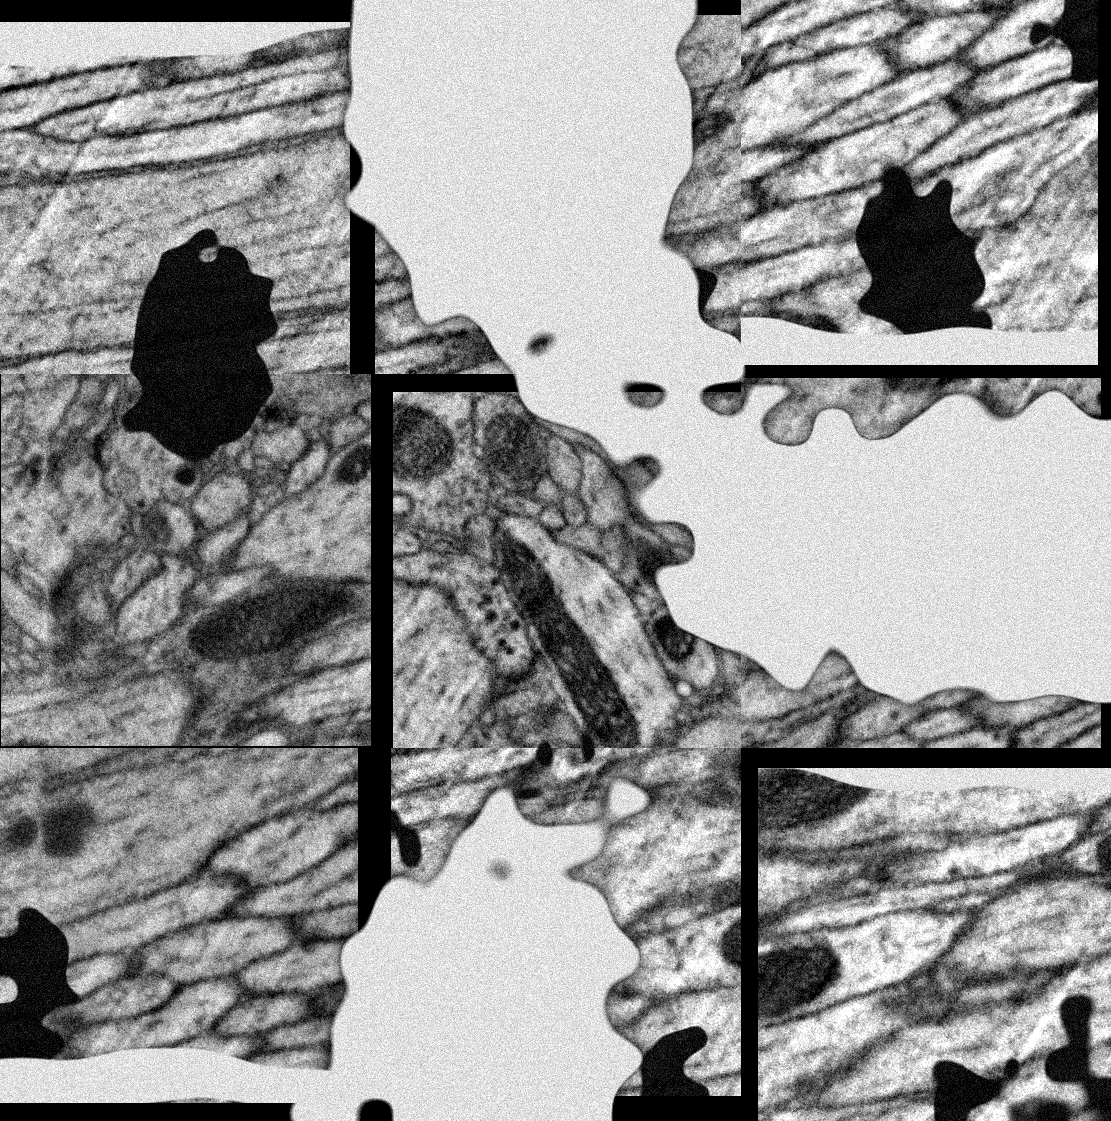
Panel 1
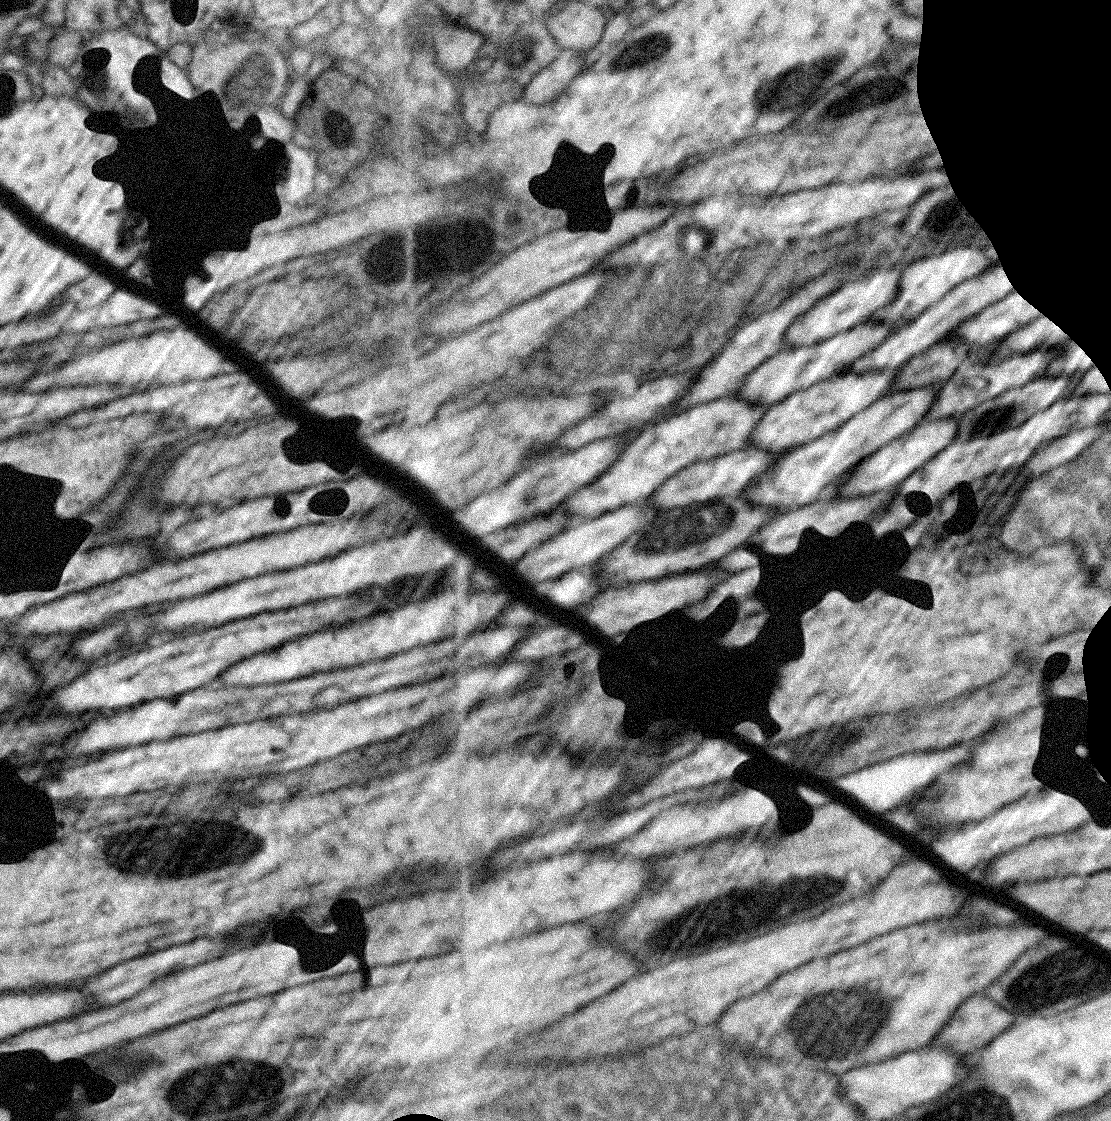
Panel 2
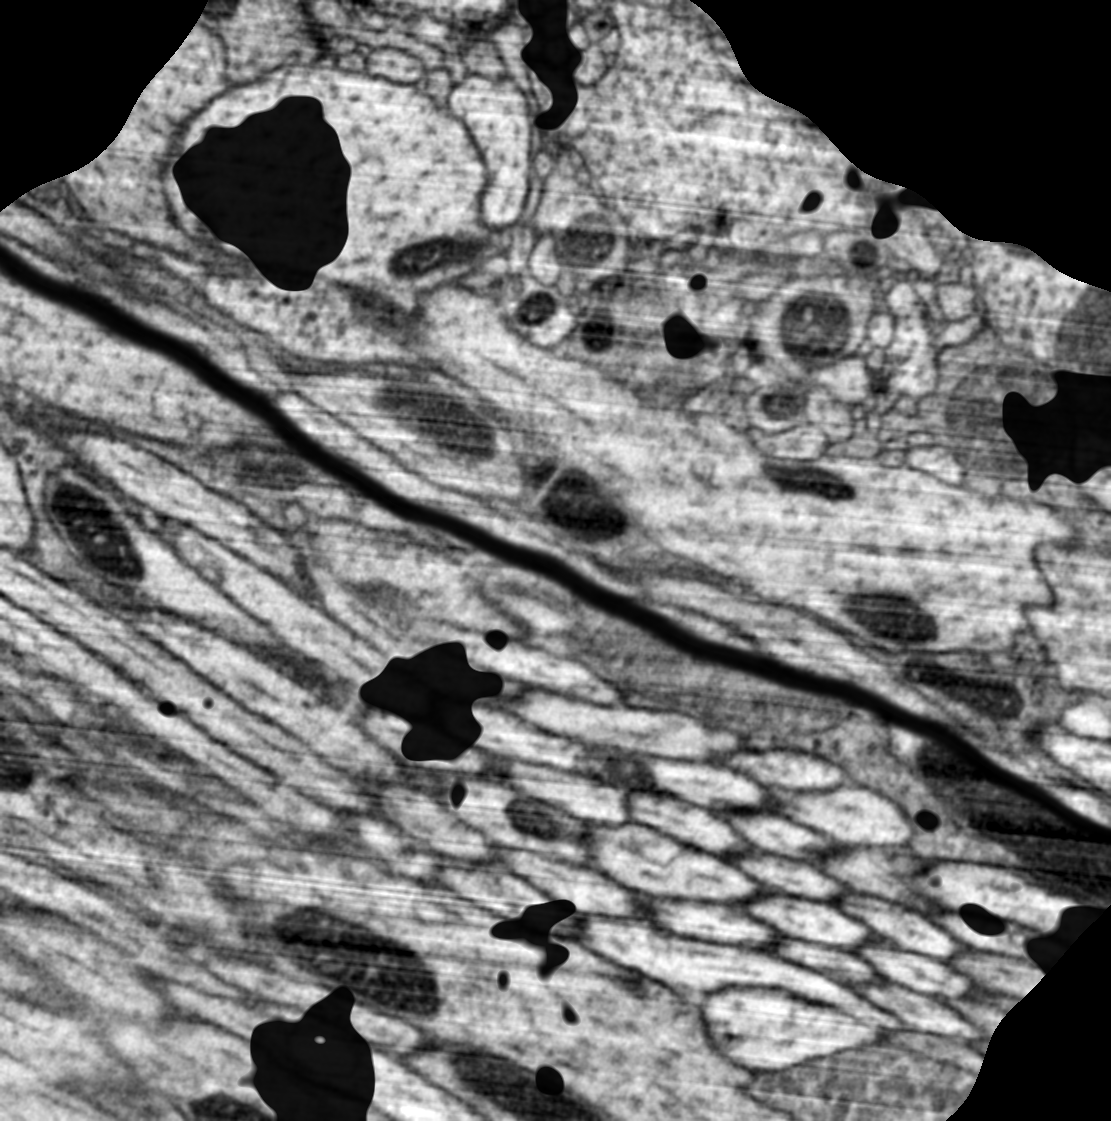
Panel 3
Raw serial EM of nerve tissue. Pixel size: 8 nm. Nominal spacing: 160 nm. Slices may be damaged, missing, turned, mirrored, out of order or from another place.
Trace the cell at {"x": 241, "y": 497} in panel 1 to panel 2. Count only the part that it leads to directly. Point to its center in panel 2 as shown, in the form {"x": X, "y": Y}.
{"x": 580, "y": 26}

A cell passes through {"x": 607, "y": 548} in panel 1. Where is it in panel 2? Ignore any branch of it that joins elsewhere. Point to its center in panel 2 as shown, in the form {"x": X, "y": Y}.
{"x": 237, "y": 78}

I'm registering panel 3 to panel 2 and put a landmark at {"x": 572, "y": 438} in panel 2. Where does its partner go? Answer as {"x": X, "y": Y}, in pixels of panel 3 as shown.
{"x": 564, "y": 688}

